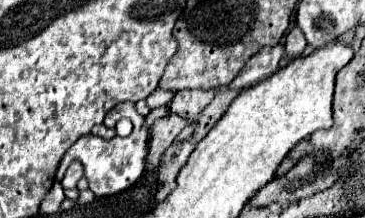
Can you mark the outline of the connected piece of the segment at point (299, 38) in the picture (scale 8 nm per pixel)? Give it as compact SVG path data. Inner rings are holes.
M293 27L289 31L287 39L285 39L285 53L291 55L291 57L297 57L297 55L301 55L305 51L305 47L307 47L307 41L305 41L301 29L299 27Z

